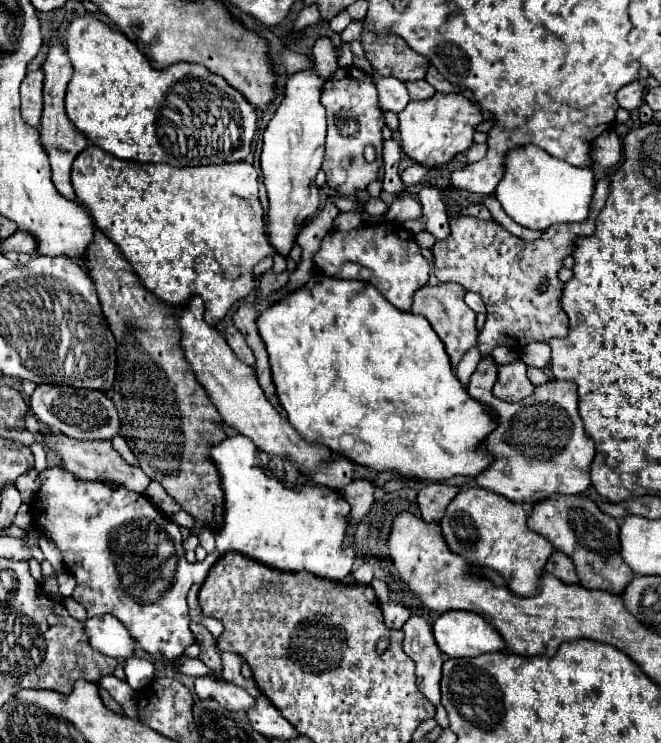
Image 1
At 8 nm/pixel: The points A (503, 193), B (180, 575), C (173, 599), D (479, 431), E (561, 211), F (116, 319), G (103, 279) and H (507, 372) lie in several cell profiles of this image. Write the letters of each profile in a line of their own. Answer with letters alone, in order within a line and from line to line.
A E
B C
D
F G
H

